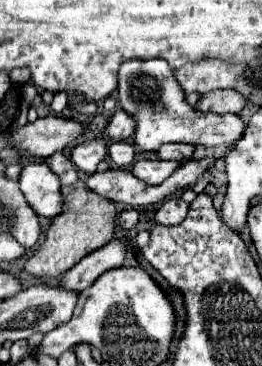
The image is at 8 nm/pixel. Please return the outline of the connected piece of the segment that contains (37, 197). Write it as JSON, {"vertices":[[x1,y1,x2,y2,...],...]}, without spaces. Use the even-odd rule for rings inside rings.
{"vertices":[[45,163,25,165,19,177,19,185,27,203,37,215,53,219,63,211,59,177]]}

